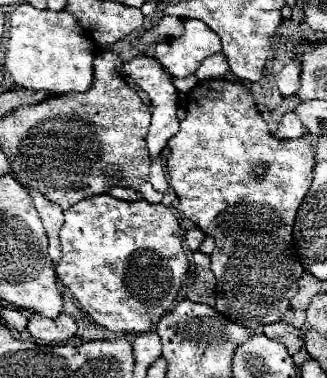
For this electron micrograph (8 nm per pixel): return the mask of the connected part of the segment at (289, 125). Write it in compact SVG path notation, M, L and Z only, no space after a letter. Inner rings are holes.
M284 115L280 125L278 125L278 131L276 131L276 139L290 139L290 137L300 137L307 132L307 129L302 125L295 115ZM292 117L292 119L290 119Z

